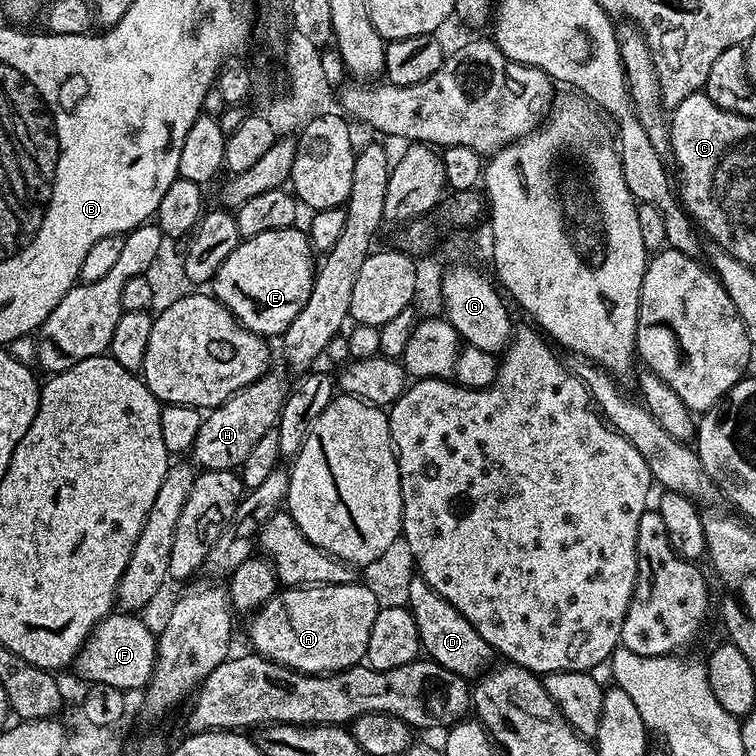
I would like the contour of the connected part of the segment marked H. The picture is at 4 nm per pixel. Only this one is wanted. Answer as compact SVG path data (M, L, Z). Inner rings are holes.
M269 367L253 384L238 390L229 400L211 409L201 419L198 438L190 449L191 463L197 469L227 472L239 469L246 462L250 450L254 450L258 438L275 429L276 422L280 419L280 407L290 391L289 373L281 368Z

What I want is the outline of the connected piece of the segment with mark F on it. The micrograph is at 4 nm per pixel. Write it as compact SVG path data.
M109 614L104 619L92 627L92 632L84 640L80 647L80 652L74 661L74 669L78 675L88 684L105 684L120 688L126 694L132 694L132 691L143 690L147 688L150 678L154 674L156 665L156 645L158 636L155 631L151 632L136 614Z

